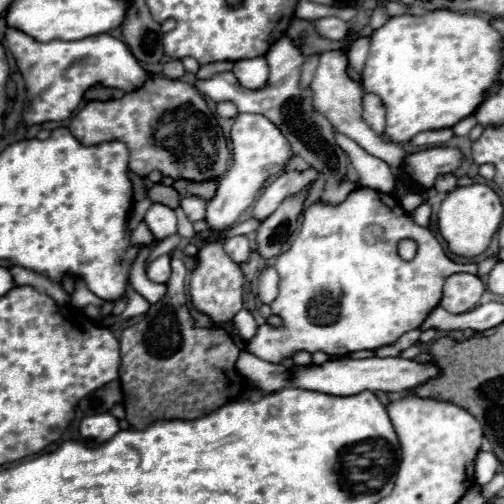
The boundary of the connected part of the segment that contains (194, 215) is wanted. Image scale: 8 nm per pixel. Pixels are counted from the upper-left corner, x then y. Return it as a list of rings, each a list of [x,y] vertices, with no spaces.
[[[184,198],[184,200],[180,202],[180,206],[182,206],[184,214],[188,216],[188,220],[190,220],[192,224],[204,218],[204,206],[206,206],[204,200],[200,200],[200,198]]]

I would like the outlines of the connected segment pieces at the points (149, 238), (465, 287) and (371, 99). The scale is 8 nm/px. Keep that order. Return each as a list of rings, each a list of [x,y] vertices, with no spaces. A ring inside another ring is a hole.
[[[141,221],[137,228],[132,231],[130,241],[132,245],[146,245],[154,242],[154,238],[144,221]]]
[[[452,274],[444,284],[440,306],[452,314],[472,310],[484,292],[484,284],[472,274]]]
[[[364,94],[362,98],[362,108],[364,108],[364,122],[378,134],[384,132],[384,120],[386,120],[386,108],[382,100],[376,94]]]

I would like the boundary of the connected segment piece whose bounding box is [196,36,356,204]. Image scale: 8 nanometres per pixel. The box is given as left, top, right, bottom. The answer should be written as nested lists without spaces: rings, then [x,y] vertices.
[[[290,36],[280,38],[270,48],[270,76],[268,76],[268,86],[262,90],[248,90],[240,86],[234,78],[232,72],[218,74],[210,80],[198,80],[196,88],[212,98],[214,102],[234,102],[238,112],[256,112],[264,114],[270,122],[274,122],[282,134],[290,140],[292,150],[296,150],[296,156],[302,156],[310,166],[314,166],[318,172],[322,172],[328,178],[328,186],[322,190],[322,200],[338,204],[342,202],[356,186],[348,180],[344,180],[346,172],[346,152],[340,150],[334,142],[334,128],[328,122],[328,118],[314,110],[312,96],[314,92],[310,88],[300,86],[300,74],[302,74],[302,64],[304,64],[304,54],[302,50],[292,42]]]

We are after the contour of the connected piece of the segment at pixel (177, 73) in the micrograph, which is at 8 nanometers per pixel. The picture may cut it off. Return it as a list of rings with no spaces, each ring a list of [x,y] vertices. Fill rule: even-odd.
[[[170,60],[170,62],[166,62],[166,64],[162,66],[162,74],[164,74],[166,78],[182,78],[184,66],[182,66],[180,60]]]

